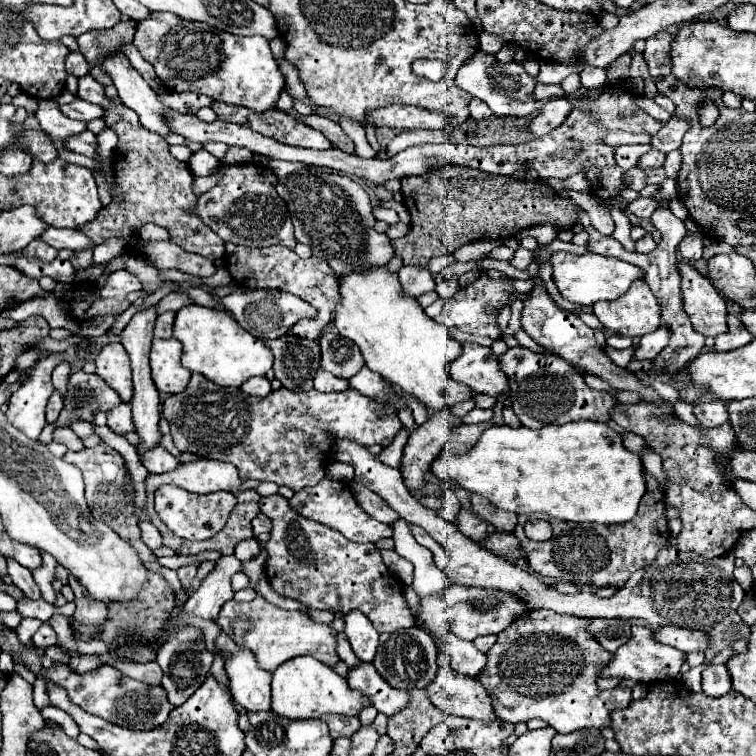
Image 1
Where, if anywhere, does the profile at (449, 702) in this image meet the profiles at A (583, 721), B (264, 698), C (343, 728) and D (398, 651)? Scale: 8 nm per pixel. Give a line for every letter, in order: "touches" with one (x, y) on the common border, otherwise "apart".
A: touches (488, 696)
B: apart
C: apart
D: touches (433, 678)

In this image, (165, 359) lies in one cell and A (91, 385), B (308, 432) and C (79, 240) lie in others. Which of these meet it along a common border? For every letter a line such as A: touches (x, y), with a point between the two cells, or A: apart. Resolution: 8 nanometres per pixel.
A: apart
B: touches (184, 389)
C: apart

